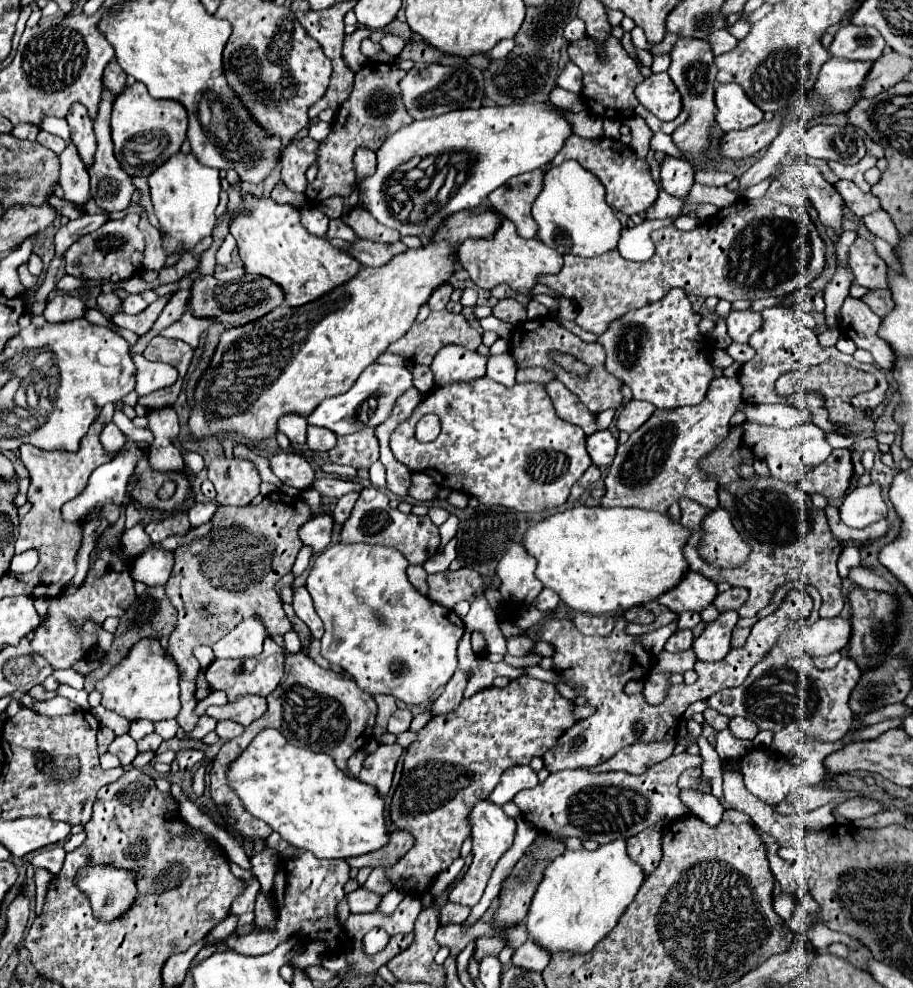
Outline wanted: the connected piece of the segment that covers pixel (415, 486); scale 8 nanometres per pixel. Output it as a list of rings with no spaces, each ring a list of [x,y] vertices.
[[[411,473],[411,487],[409,487],[409,497],[415,501],[431,501],[437,495],[437,485],[435,481],[425,475],[425,473]]]

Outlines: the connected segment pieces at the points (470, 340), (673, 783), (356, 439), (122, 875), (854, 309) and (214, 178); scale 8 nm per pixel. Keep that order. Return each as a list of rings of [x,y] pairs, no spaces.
[[[447,309],[443,311],[433,311],[423,323],[413,323],[413,327],[407,331],[405,337],[401,337],[399,341],[395,341],[389,351],[395,355],[401,355],[413,363],[421,363],[421,365],[431,365],[435,353],[443,347],[443,345],[461,345],[469,351],[475,351],[481,345],[481,333],[477,329],[473,329],[465,317],[461,313],[449,313]]]
[[[679,753],[671,755],[659,765],[653,765],[641,775],[631,775],[625,771],[559,771],[551,773],[537,787],[517,793],[513,803],[519,807],[521,815],[531,821],[537,831],[543,833],[579,837],[583,841],[593,839],[597,843],[607,843],[613,839],[631,839],[643,829],[653,827],[663,817],[679,819],[689,815],[689,807],[681,801],[681,789],[677,781],[683,771],[701,765],[701,757]]]
[[[363,429],[353,435],[337,437],[337,445],[329,451],[333,463],[369,469],[379,459],[379,443],[373,429]]]
[[[99,865],[99,869],[83,867],[75,883],[89,895],[93,913],[103,921],[113,921],[123,915],[137,895],[135,875],[109,865]]]
[[[853,297],[845,299],[841,307],[841,321],[839,321],[841,333],[853,339],[859,349],[869,351],[881,369],[893,371],[897,359],[891,345],[887,345],[877,335],[879,327],[881,327],[881,319],[869,309],[867,303]]]
[[[179,151],[151,173],[149,189],[155,215],[163,227],[163,247],[167,253],[175,253],[177,249],[191,249],[203,237],[211,235],[215,227],[215,209],[219,205],[221,193],[221,177],[217,169],[199,163],[193,153]]]

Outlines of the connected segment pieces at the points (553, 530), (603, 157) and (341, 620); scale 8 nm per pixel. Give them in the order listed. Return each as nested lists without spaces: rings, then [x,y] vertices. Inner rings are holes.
[[[579,505],[563,513],[551,515],[537,525],[531,525],[523,537],[523,545],[537,559],[537,579],[553,589],[563,603],[571,609],[591,615],[623,613],[631,607],[645,605],[663,595],[663,591],[675,587],[689,571],[683,547],[691,533],[679,521],[673,521],[669,513],[655,513],[635,507],[587,507]]]
[[[577,135],[567,137],[563,149],[555,155],[555,159],[551,161],[551,165],[561,165],[565,161],[577,161],[581,167],[585,167],[587,171],[591,171],[605,187],[605,201],[609,207],[621,211],[623,215],[631,217],[635,213],[645,213],[649,207],[653,207],[653,203],[657,201],[659,195],[659,187],[651,177],[651,169],[647,159],[639,159],[635,155],[635,151],[615,139],[607,139],[607,137],[597,137],[597,139],[583,139]]]
[[[353,543],[353,545],[333,545],[333,547],[327,547],[325,551],[321,551],[317,557],[315,557],[315,563],[309,571],[309,577],[307,577],[307,591],[311,593],[313,597],[313,603],[315,603],[315,609],[317,609],[317,615],[321,617],[321,621],[325,623],[325,635],[321,639],[321,655],[331,663],[331,665],[339,665],[341,669],[345,669],[349,675],[353,675],[355,683],[367,691],[367,693],[385,693],[385,695],[393,695],[395,699],[407,703],[407,705],[415,705],[415,703],[425,703],[431,699],[431,695],[437,691],[437,687],[441,685],[447,685],[447,681],[451,679],[451,675],[455,673],[457,669],[457,643],[465,631],[465,625],[461,621],[461,617],[457,617],[451,609],[443,609],[443,605],[437,605],[435,601],[431,601],[429,597],[421,595],[407,579],[407,559],[397,551],[397,549],[391,549],[387,545],[367,545],[367,543]]]

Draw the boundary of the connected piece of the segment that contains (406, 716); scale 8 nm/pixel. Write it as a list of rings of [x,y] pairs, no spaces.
[[[397,709],[393,713],[393,717],[389,719],[389,733],[399,735],[399,733],[407,731],[409,725],[411,725],[411,719],[413,719],[413,715],[411,715],[409,709]]]

